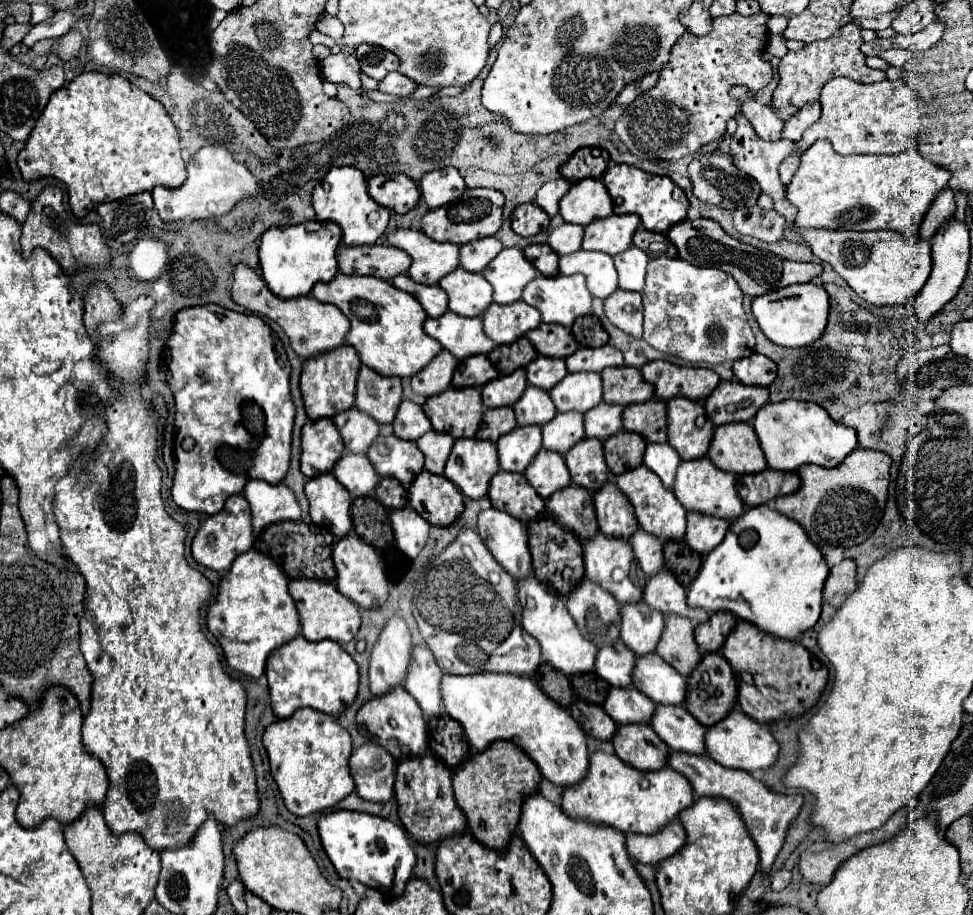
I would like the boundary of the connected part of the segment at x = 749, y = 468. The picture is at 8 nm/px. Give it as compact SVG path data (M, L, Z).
M731 422L717 426L707 456L721 470L735 474L753 474L767 468L767 460L759 446L757 434L749 422Z

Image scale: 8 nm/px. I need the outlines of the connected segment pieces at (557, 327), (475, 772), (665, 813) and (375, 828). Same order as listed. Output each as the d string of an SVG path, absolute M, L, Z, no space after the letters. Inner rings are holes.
M539 324L535 330L529 330L525 336L533 342L539 354L551 358L567 358L579 348L571 330L561 324Z
M499 740L487 750L475 752L465 758L453 772L453 790L457 806L467 818L469 832L485 846L493 850L505 850L509 844L521 814L525 796L537 792L541 782L539 768L535 762L513 742Z
M601 750L589 756L589 768L585 778L575 786L563 788L561 794L561 808L569 816L607 824L617 828L619 832L639 834L653 834L661 830L667 822L679 818L679 812L691 804L693 788L683 774L677 774L669 766L643 772L621 762L617 754L607 754Z
M331 810L321 814L317 828L321 844L341 878L355 878L369 888L403 894L405 884L413 876L417 858L401 826L393 824L387 818L365 812Z

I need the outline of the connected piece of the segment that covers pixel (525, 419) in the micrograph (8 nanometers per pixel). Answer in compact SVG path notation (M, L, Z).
M531 384L525 388L521 398L513 404L513 410L519 426L527 426L527 424L543 426L557 414L557 408L549 392Z

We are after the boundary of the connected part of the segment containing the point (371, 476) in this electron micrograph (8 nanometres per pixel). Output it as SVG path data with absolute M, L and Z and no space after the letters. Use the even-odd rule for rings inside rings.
M343 454L343 458L333 468L337 480L349 490L353 498L373 494L379 474L373 470L367 454Z

